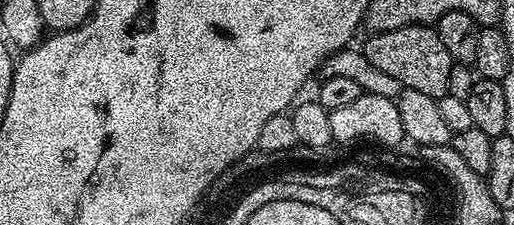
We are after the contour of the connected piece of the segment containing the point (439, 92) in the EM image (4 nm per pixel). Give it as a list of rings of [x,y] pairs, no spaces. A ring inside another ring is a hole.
[[[434,25],[381,30],[370,36],[372,38],[362,44],[361,51],[379,71],[399,80],[405,90],[425,92],[425,96],[436,100],[446,96],[453,63],[445,44],[441,44],[441,36],[435,31]]]

